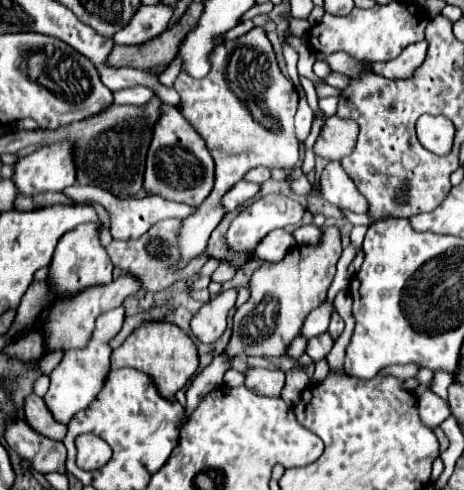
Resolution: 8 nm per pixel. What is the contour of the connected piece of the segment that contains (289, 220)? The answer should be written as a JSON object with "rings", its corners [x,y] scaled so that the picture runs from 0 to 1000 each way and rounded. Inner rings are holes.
{"rings":[[[582,396],[582,400],[565,400],[556,404],[552,412],[543,412],[539,420],[522,424],[517,437],[500,449],[496,465],[491,465],[491,478],[487,478],[487,490],[496,498],[496,506],[513,510],[513,514],[534,514],[539,522],[547,518],[547,506],[552,498],[586,469],[595,465],[612,465],[612,461],[634,461],[642,457],[651,445],[655,445],[659,429],[647,420],[647,412],[621,404],[621,400],[608,400],[608,396]]]}

